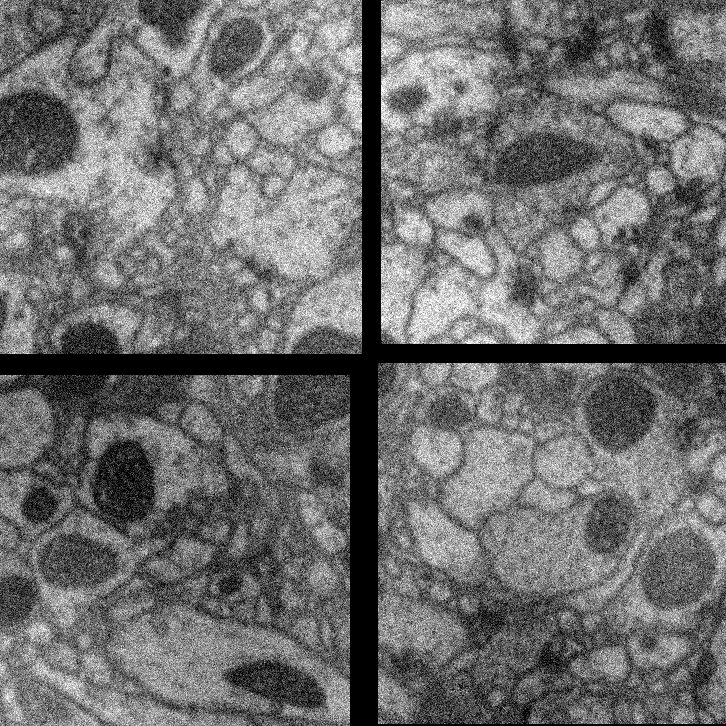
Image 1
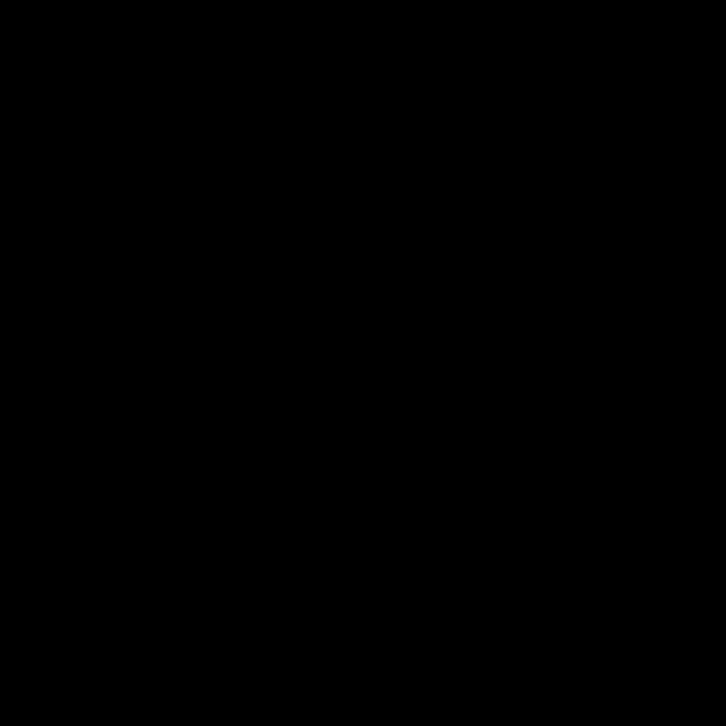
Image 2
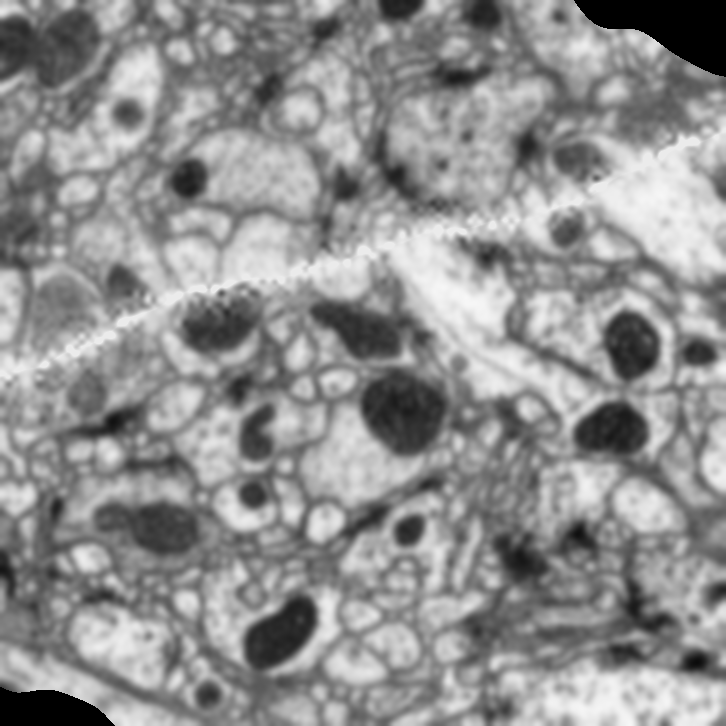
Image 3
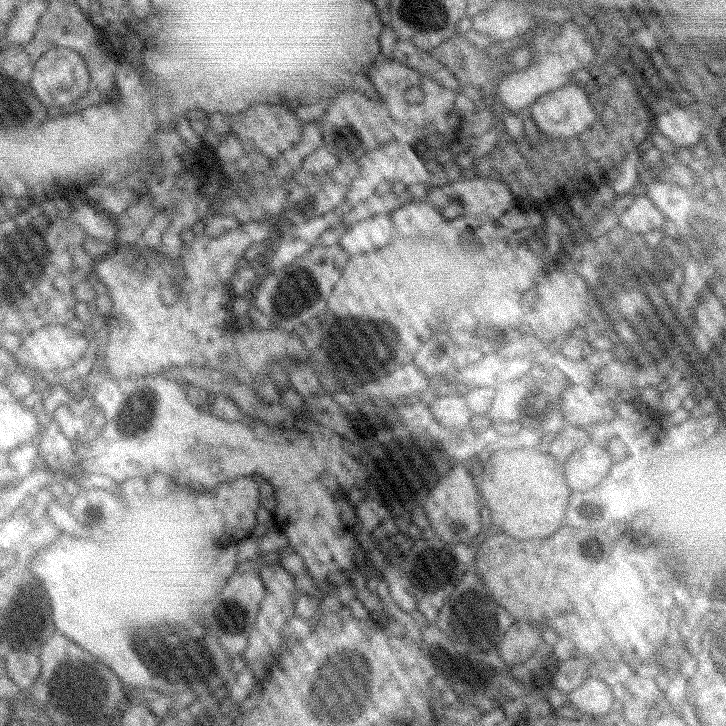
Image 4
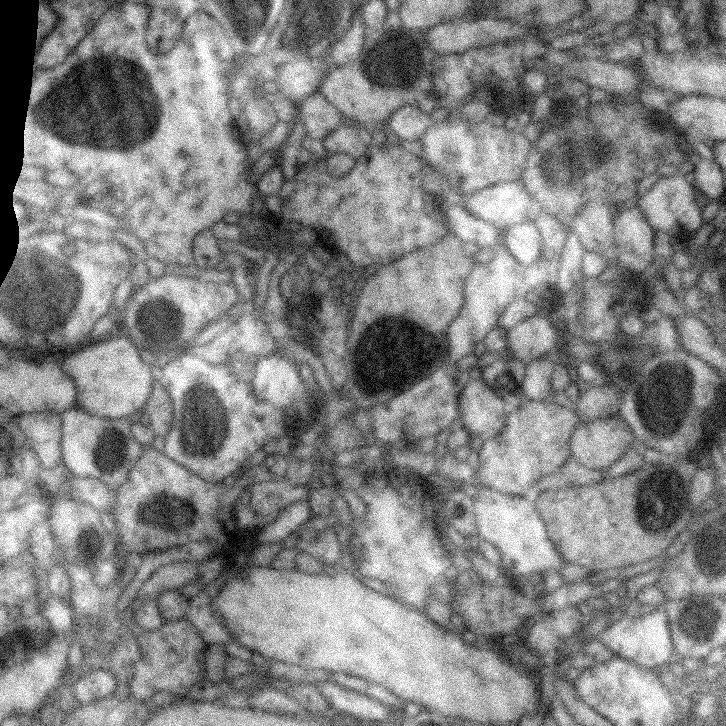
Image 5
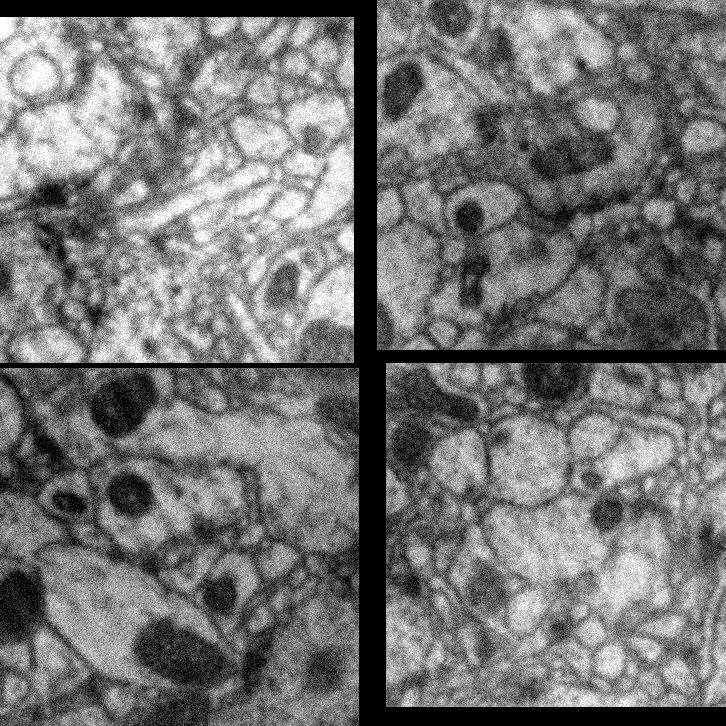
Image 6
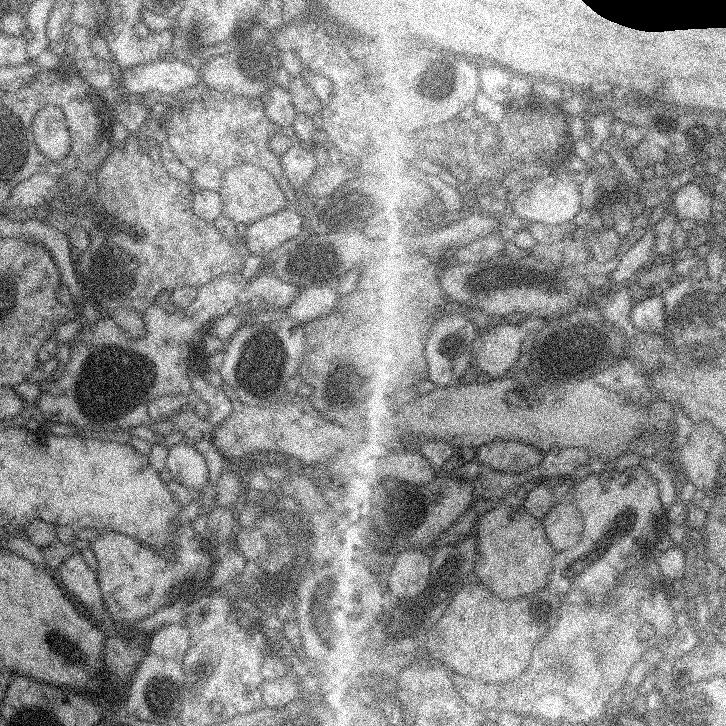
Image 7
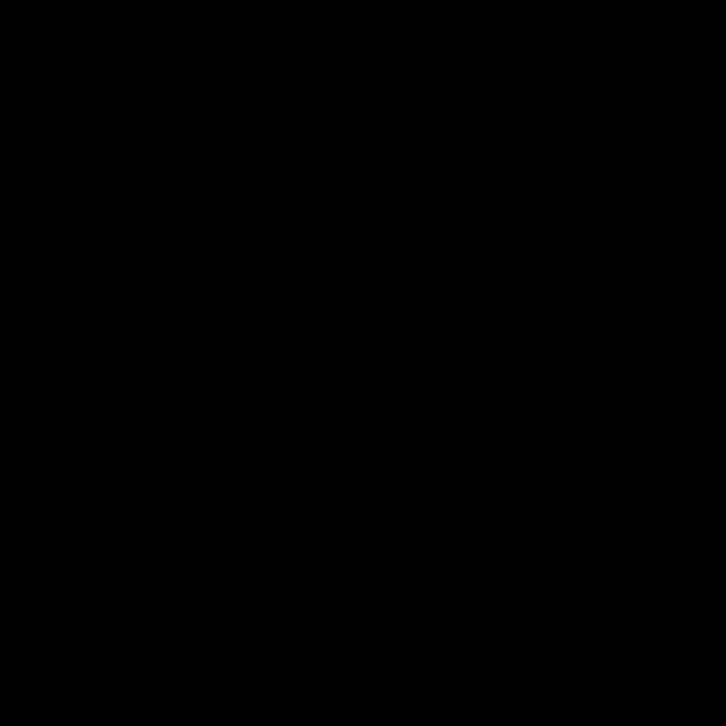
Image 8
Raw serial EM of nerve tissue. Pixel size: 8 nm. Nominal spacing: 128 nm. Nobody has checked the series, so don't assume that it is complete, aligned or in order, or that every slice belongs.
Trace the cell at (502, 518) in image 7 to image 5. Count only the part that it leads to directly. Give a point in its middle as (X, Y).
(535, 443)

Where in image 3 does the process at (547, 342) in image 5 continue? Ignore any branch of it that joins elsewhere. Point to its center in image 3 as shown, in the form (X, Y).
(298, 357)

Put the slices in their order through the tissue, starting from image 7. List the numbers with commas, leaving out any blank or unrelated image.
7, 4, 6, 3, 1, 5

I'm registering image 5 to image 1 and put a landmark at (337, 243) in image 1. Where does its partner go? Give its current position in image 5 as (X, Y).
(407, 220)

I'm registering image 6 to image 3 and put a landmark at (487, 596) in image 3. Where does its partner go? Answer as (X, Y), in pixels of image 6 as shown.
(191, 219)

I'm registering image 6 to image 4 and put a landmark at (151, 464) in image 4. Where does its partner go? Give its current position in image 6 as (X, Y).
(134, 455)

